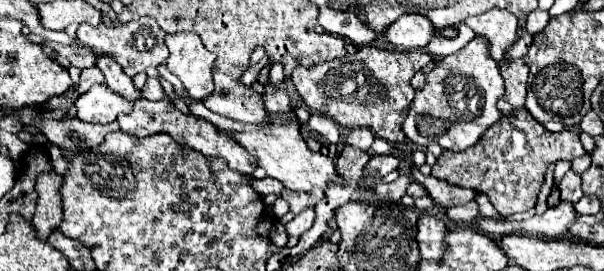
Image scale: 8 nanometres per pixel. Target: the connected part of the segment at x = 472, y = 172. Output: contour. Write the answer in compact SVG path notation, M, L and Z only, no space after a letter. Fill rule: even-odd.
M518 110L516 114L508 114L508 118L502 116L496 126L490 126L476 146L470 146L464 152L444 150L432 166L432 176L462 188L472 188L474 192L484 192L498 210L500 218L506 218L510 214L534 208L548 164L558 160L570 162L584 154L586 150L574 130L548 132L532 118L532 114Z

